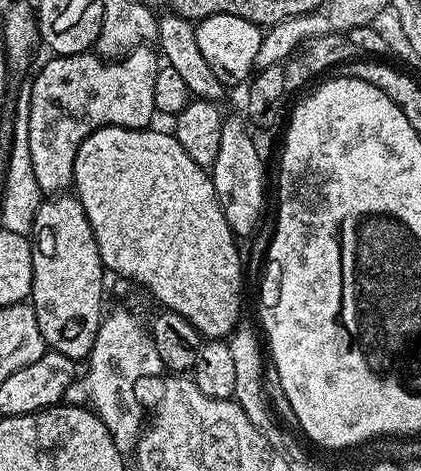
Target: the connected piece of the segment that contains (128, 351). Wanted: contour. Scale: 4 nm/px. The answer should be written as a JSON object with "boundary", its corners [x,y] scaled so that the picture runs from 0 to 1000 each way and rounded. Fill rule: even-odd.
{"boundary":[[[283,652],[276,660],[257,658],[245,671],[230,699],[230,715],[221,724],[221,741],[202,764],[207,790],[190,794],[169,811],[154,847],[171,864],[202,864],[226,875],[226,881],[259,911],[278,953],[287,962],[318,960],[323,941],[344,904],[344,868],[330,858],[330,845],[321,832],[325,809],[335,800],[363,800],[390,794],[392,781],[382,758],[373,758],[373,741],[363,732],[352,696],[330,688],[330,677],[311,660]]]}

